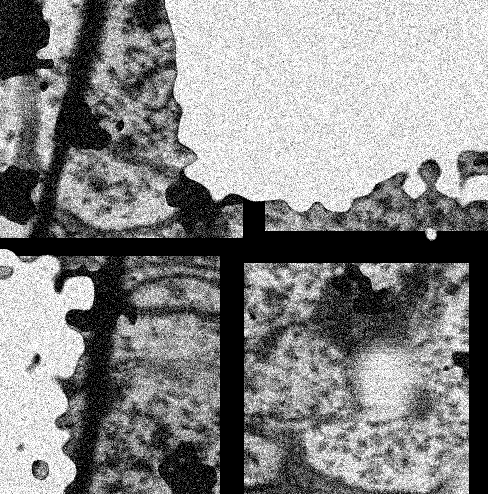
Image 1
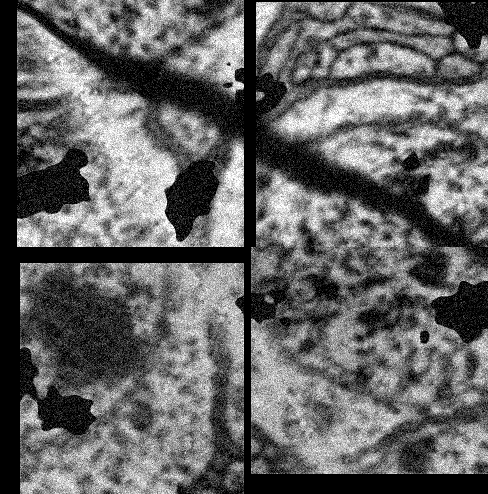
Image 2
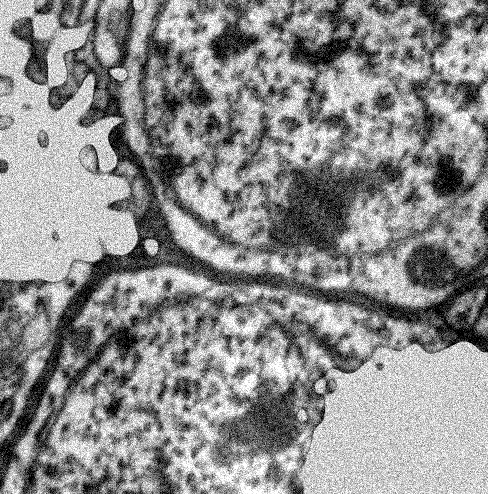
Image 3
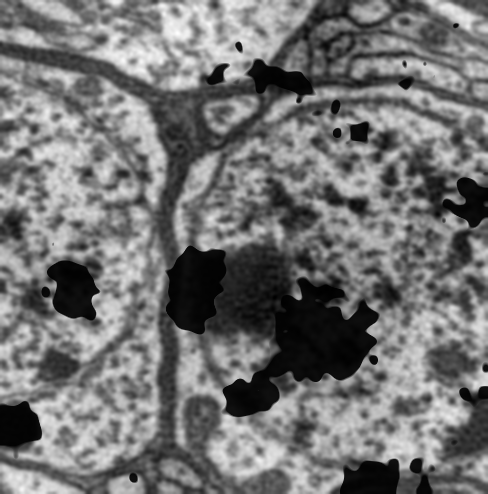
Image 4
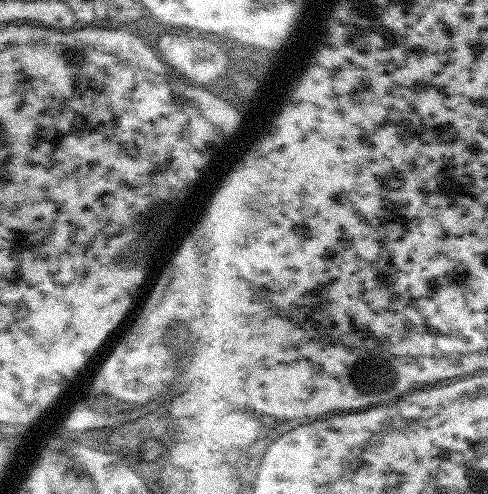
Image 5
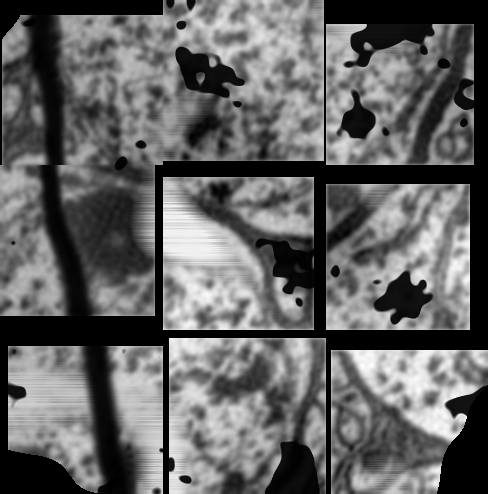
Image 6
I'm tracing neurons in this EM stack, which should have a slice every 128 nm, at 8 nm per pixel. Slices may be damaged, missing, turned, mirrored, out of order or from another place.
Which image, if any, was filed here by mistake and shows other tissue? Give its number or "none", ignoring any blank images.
none

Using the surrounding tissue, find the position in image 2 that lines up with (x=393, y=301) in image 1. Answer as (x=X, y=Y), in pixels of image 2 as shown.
(x=110, y=304)

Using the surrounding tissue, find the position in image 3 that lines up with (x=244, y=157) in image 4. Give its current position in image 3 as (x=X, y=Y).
(x=175, y=186)

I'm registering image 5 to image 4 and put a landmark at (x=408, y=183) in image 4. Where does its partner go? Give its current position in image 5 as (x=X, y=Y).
(x=12, y=128)

